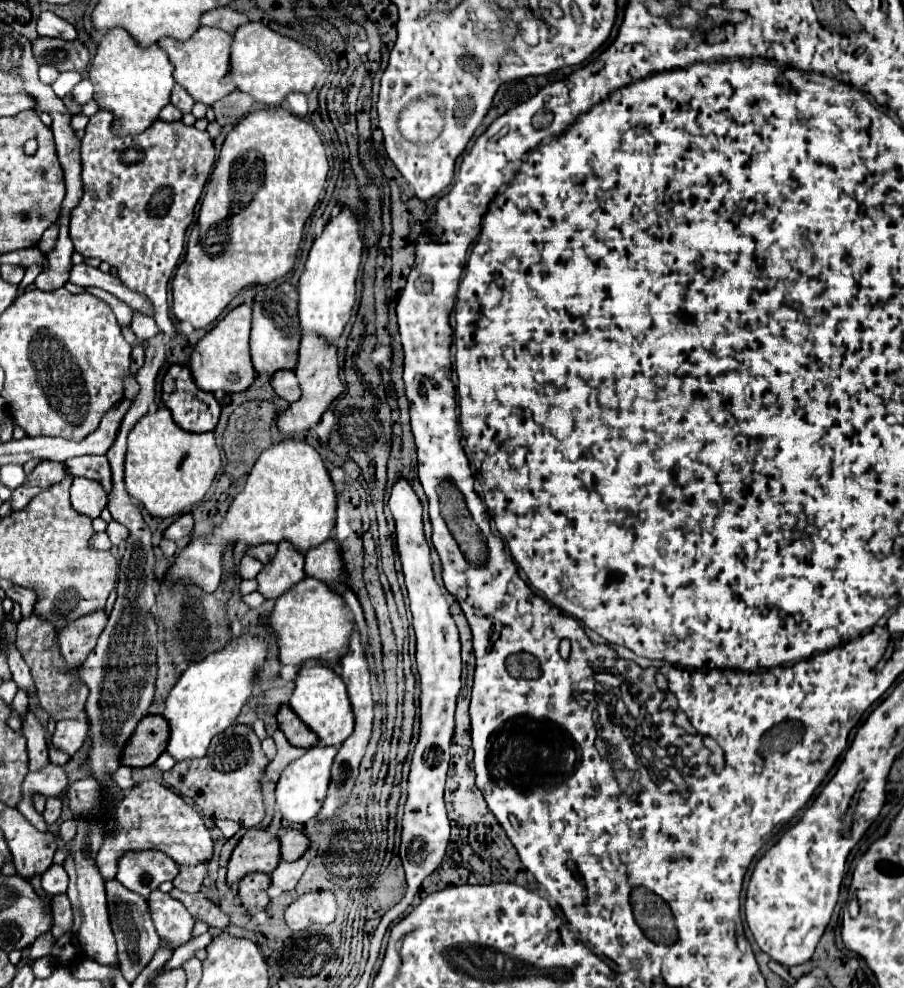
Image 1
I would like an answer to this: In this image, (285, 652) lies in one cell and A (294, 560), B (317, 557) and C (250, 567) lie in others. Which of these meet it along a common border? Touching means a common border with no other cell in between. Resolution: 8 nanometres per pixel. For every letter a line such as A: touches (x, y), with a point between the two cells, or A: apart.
A: touches (291, 587)
B: touches (321, 581)
C: apart

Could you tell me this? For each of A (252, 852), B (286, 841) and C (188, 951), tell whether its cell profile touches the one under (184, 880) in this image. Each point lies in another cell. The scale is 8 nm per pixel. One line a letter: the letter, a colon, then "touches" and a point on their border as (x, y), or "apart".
A: apart
B: apart
C: apart

